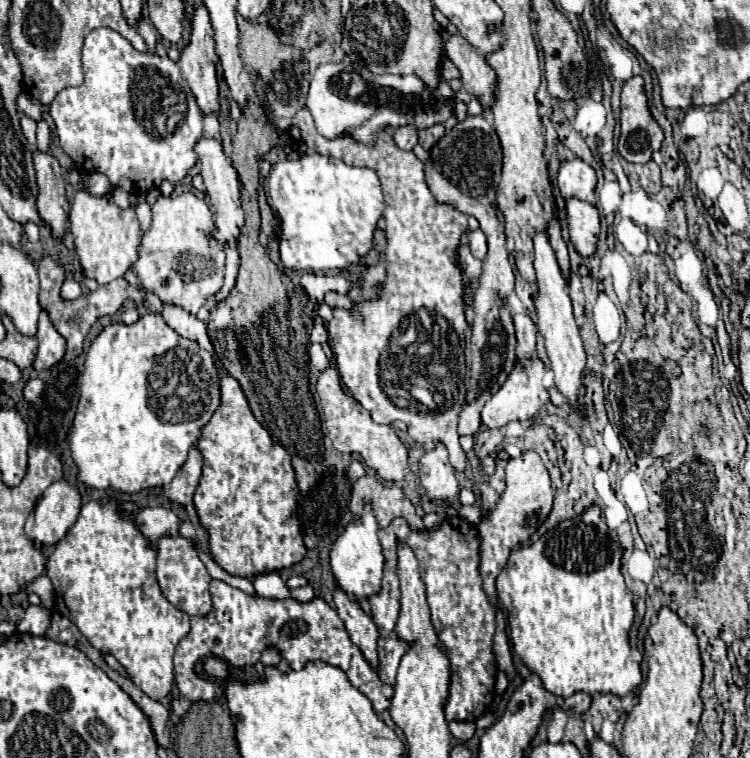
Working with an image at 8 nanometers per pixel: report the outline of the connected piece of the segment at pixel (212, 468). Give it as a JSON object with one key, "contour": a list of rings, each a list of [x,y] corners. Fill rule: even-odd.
{"contour":[[[164,305],[162,317],[176,333],[198,341],[198,345],[212,355],[220,377],[220,407],[208,425],[204,425],[200,441],[196,441],[204,464],[200,483],[194,491],[194,507],[202,527],[208,531],[208,551],[212,559],[226,573],[238,577],[254,577],[300,563],[308,549],[298,521],[300,491],[288,451],[276,445],[252,415],[240,383],[226,373],[214,353],[206,325],[174,305]]]}

